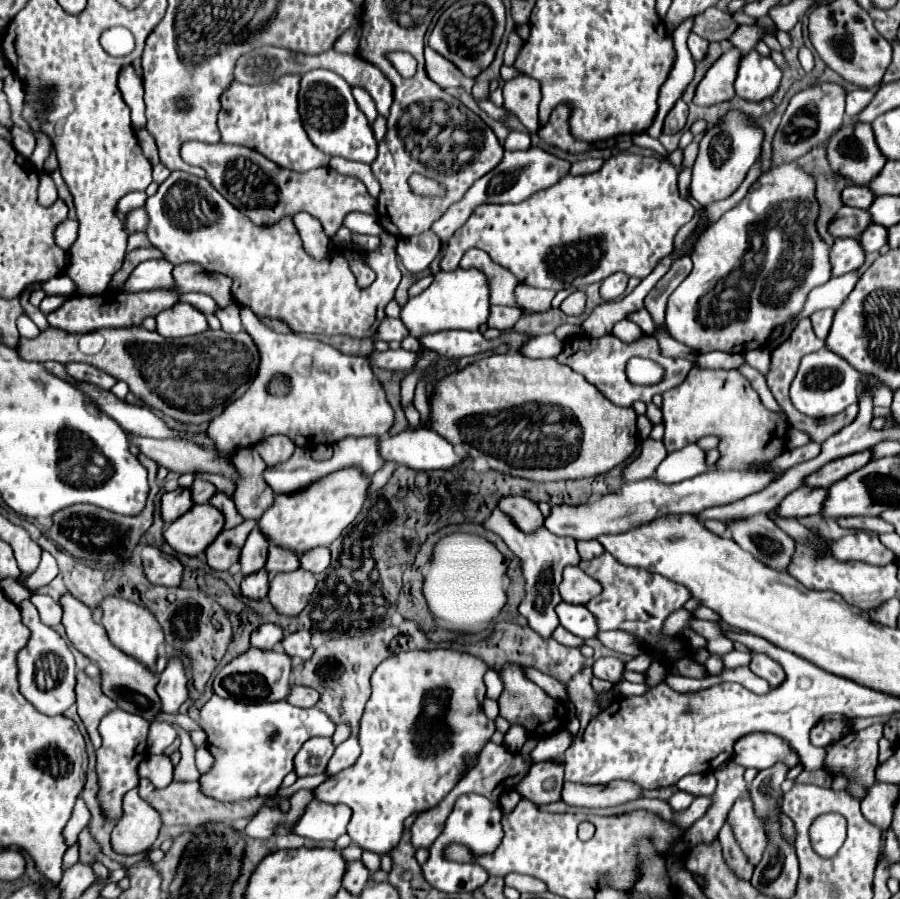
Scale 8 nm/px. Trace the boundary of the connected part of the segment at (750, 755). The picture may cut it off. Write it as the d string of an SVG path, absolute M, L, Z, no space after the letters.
M750 733L748 737L742 737L734 745L732 759L742 767L754 767L758 771L776 763L784 763L788 769L802 763L790 743L774 733Z

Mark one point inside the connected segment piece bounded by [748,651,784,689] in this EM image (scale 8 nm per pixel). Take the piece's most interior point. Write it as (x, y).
(764, 666)

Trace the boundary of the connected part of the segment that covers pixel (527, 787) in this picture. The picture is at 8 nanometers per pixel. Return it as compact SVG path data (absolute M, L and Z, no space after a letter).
M540 761L534 763L528 773L516 785L516 791L522 799L532 801L534 805L546 805L560 801L560 789L564 781L564 763Z

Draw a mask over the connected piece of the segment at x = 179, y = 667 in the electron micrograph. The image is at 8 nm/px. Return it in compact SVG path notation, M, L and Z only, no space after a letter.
M172 659L168 667L162 671L156 685L156 693L160 697L160 709L164 713L178 713L180 705L188 699L186 683L188 677L184 673L184 665L178 659Z

